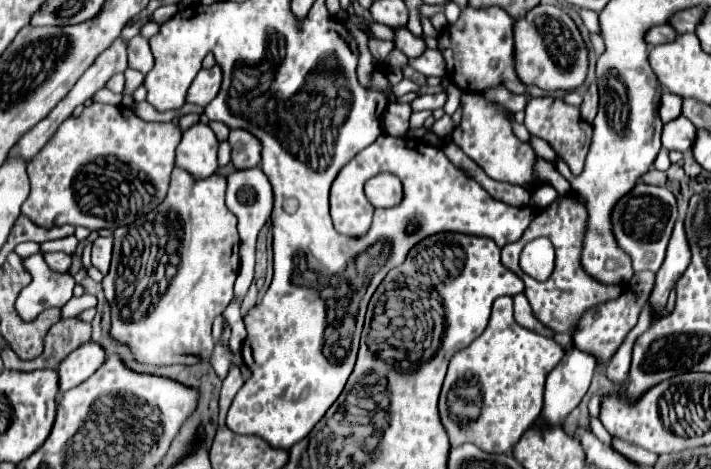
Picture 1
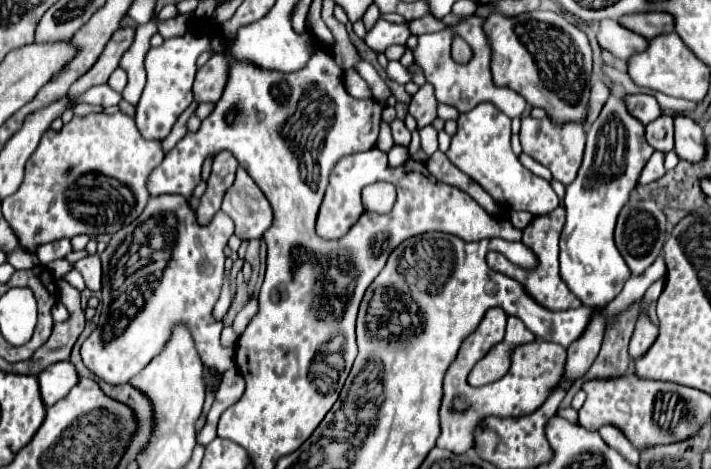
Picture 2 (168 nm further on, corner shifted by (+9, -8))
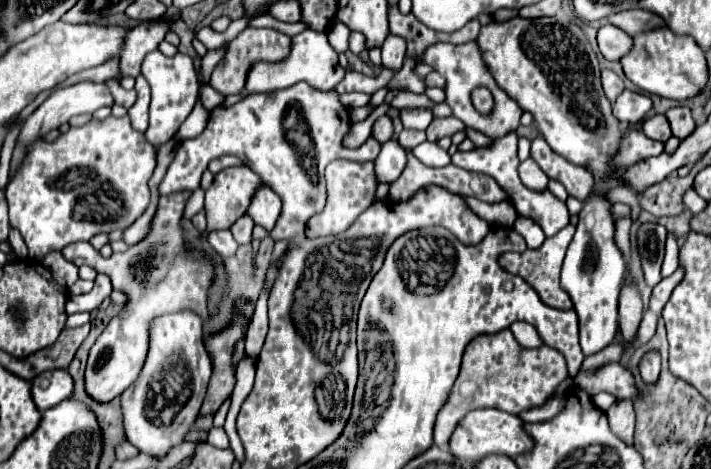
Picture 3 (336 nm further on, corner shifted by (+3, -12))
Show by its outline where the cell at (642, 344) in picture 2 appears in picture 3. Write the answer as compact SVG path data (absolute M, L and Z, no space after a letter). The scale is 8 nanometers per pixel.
M650 350L640 360L640 376L642 376L644 382L656 382L658 380L658 372L660 372L660 352L658 350Z

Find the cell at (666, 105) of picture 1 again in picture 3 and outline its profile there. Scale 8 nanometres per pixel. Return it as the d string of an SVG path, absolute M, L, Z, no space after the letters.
M624 90L614 102L614 116L622 124L640 124L652 110L652 100L644 94Z

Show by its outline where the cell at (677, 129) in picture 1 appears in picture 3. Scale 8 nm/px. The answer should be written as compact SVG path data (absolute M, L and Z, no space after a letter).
M654 114L650 118L644 120L644 134L652 140L658 140L658 142L666 142L670 136L672 136L672 130L670 130L670 124L666 120L666 116L662 114Z

